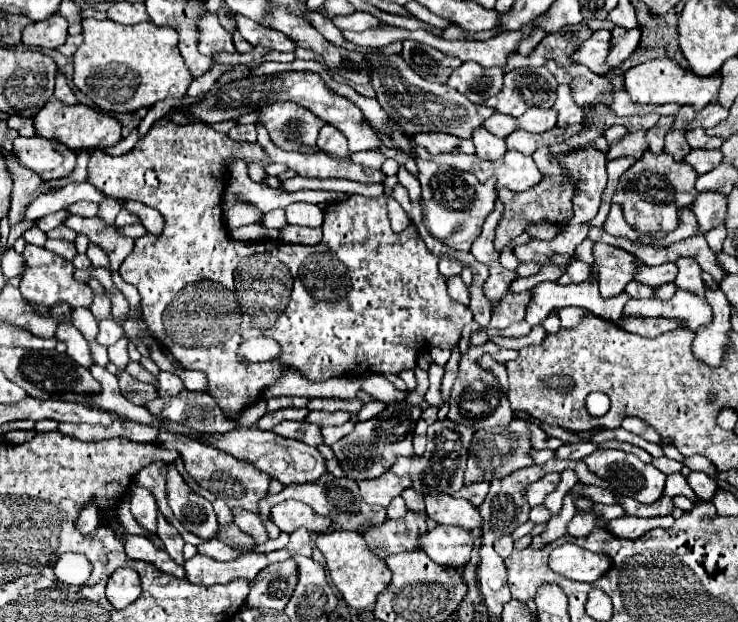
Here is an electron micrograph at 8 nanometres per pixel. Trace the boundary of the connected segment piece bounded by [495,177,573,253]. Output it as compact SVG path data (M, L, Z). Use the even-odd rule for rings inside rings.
M547 177L539 185L527 191L507 193L505 197L501 197L505 213L495 231L495 251L501 253L507 245L511 245L513 239L527 229L527 221L551 221L553 225L557 225L559 221L569 221L573 213L571 197L573 197L573 185L565 177Z

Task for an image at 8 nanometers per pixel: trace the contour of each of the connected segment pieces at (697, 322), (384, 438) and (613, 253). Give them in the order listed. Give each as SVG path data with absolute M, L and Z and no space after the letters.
M677 289L671 301L657 301L657 299L631 299L623 313L639 313L639 317L667 317L683 321L687 329L699 329L701 325L711 323L711 307L707 301L691 295L689 291Z
M399 403L399 405L387 407L377 417L373 417L365 423L357 423L353 433L345 435L331 447L345 477L351 477L353 481L375 479L375 477L383 475L385 471L389 471L399 455L405 455L405 457L413 455L413 445L411 445L413 429L415 429L417 421L421 419L421 413L423 411L415 405L409 407L409 403Z
M597 243L593 247L593 257L595 267L599 271L601 297L607 299L619 295L625 289L625 285L633 279L635 255L605 243Z

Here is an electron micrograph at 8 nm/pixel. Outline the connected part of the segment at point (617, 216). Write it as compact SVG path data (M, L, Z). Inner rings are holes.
M611 205L611 211L603 223L603 229L607 233L615 237L628 238L630 240L637 240L646 235L641 235L629 227L627 221L623 219L623 211L619 205Z

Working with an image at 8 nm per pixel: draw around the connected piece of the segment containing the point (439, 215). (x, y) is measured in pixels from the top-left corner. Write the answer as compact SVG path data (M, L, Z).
M415 157L419 167L419 183L423 189L423 223L427 231L455 251L471 251L481 227L495 207L495 179L479 183L475 175L457 171L449 165L437 165Z

